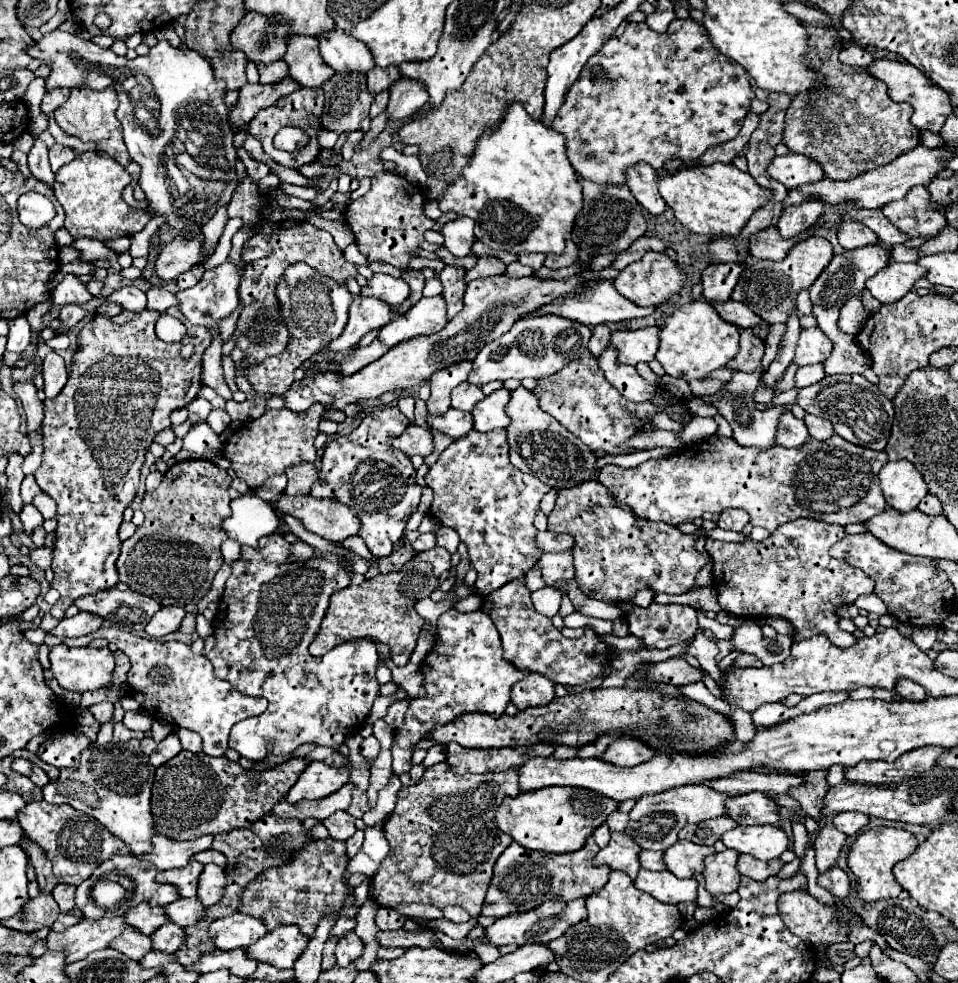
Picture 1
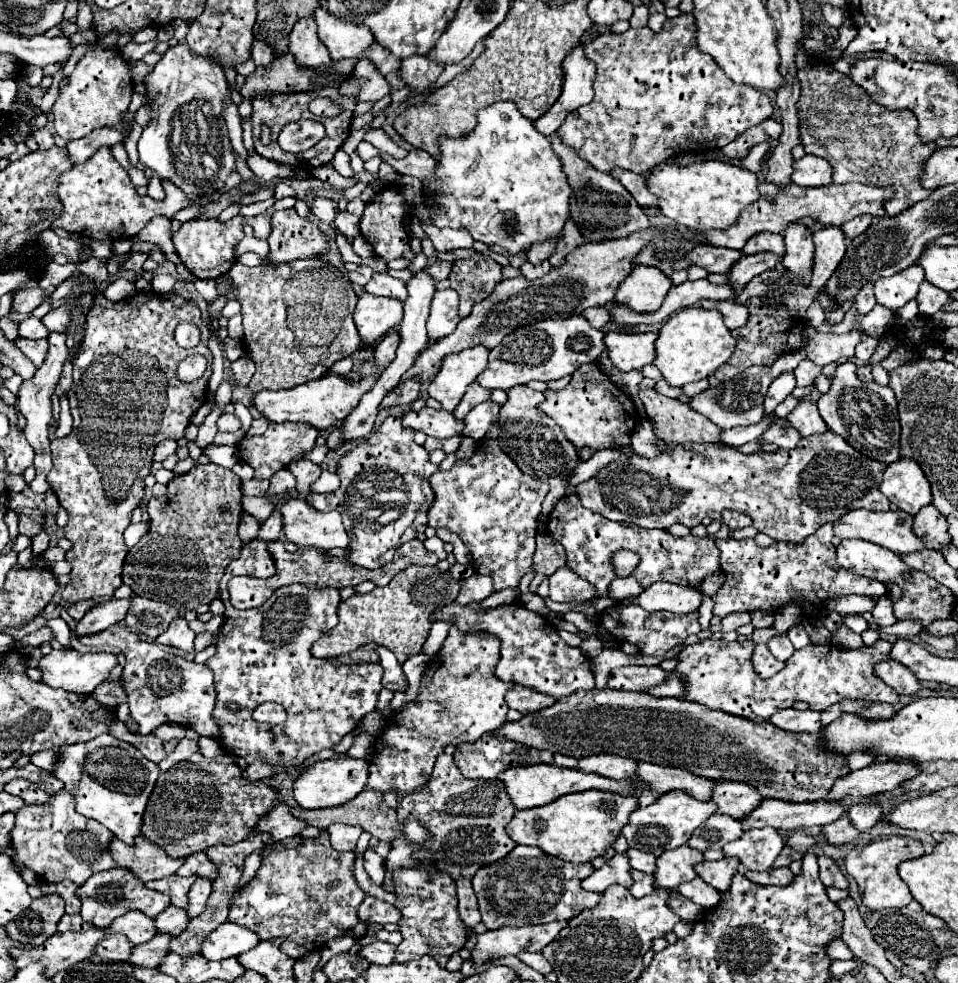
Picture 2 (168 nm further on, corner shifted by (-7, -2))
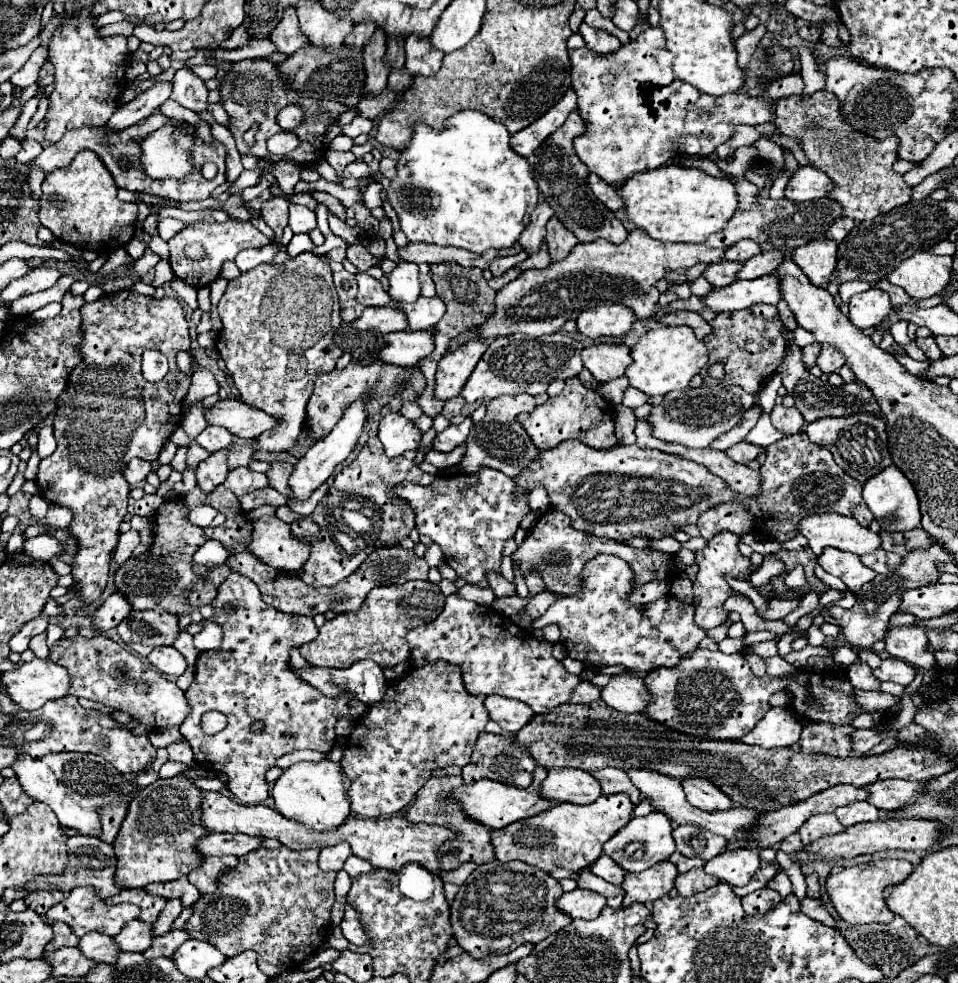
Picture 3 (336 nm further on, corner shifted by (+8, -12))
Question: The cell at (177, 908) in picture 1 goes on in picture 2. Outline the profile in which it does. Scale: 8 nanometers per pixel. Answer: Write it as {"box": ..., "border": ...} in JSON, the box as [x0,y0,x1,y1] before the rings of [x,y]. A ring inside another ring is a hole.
{"box":[155,905,189,935],"border":[[[171,905],[155,917],[155,927],[159,933],[179,935],[183,931],[183,927],[187,927],[187,923],[189,923],[187,911],[179,909],[179,907],[171,907]]]}

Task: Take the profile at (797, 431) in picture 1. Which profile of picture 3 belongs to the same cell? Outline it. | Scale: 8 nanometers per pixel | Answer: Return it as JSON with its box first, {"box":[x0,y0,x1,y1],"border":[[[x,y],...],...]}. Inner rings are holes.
{"box":[726,441,764,465],"border":[[[742,441],[742,443],[736,443],[734,447],[730,447],[730,449],[726,451],[726,455],[728,455],[732,461],[736,461],[736,463],[746,465],[748,461],[756,459],[758,453],[762,453],[762,451],[764,451],[762,447],[756,447],[756,445],[752,445],[752,443]]]}

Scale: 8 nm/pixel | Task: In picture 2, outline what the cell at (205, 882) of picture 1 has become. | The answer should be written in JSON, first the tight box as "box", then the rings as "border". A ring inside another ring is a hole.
{"box":[187,879,213,917],"border":[[[197,879],[189,891],[189,907],[187,913],[189,917],[197,917],[203,913],[203,907],[207,907],[207,899],[213,891],[213,881],[211,879]]]}

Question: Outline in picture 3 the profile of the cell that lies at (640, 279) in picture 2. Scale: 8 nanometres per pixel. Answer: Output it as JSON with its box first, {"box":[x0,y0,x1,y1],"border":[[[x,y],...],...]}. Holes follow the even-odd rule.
{"box":[576,305,636,339],"border":[[[604,305],[580,313],[576,325],[584,337],[596,339],[596,337],[622,337],[630,331],[634,321],[636,317],[628,307]]]}

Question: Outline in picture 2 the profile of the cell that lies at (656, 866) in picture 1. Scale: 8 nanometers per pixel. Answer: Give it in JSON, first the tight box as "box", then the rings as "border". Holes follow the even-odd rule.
{"box":[627,849,655,873],"border":[[[627,849],[627,857],[633,869],[643,871],[643,873],[655,873],[655,855],[643,853],[637,849]]]}

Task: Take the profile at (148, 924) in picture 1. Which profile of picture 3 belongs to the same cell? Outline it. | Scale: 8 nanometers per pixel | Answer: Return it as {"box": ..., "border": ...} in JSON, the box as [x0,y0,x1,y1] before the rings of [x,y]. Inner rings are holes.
{"box":[78,933,118,965],"border":[[[88,933],[80,939],[78,949],[84,953],[84,957],[96,961],[96,963],[108,963],[112,965],[118,959],[118,947],[112,937],[106,937],[104,933]]]}

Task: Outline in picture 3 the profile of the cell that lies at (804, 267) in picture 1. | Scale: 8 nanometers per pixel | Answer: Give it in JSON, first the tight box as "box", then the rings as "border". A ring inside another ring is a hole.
{"box":[792,239,836,287],"border":[[[816,239],[810,241],[792,253],[792,261],[804,271],[812,285],[824,287],[836,267],[836,241]]]}

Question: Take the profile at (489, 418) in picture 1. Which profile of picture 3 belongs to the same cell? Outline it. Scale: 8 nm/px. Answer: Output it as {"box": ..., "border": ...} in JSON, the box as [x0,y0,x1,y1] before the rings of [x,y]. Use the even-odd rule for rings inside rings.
{"box":[432,419,472,453],"border":[[[466,419],[466,421],[462,421],[460,425],[450,425],[448,429],[444,429],[442,433],[438,433],[438,435],[434,437],[432,449],[434,449],[434,451],[442,451],[442,453],[452,451],[456,445],[460,445],[460,443],[466,441],[470,427],[472,427],[472,419]]]}

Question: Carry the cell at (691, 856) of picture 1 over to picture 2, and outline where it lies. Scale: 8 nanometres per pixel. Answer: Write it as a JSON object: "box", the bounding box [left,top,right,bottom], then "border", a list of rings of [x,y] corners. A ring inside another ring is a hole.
{"box":[655,845,705,889],"border":[[[681,845],[677,849],[663,853],[661,857],[657,857],[655,887],[677,889],[681,883],[695,879],[695,865],[701,861],[705,861],[703,853],[689,845]]]}

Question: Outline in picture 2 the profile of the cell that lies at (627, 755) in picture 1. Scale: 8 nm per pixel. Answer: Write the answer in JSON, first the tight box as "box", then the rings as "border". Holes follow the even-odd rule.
{"box":[579,755,639,779],"border":[[[591,755],[579,759],[579,769],[585,773],[599,773],[611,779],[629,779],[635,775],[639,761],[623,759],[621,755]]]}

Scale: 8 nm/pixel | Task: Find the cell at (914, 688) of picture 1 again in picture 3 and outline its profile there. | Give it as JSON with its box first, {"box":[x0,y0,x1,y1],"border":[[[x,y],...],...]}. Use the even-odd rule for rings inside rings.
{"box":[848,661,880,691],"border":[[[862,661],[848,665],[848,679],[852,679],[852,687],[856,687],[856,689],[874,691],[880,687],[880,681],[872,675],[872,669]]]}

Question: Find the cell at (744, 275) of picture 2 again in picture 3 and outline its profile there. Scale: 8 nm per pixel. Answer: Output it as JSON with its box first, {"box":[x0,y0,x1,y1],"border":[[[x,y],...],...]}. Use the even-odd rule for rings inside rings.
{"box":[738,249,786,279],"border":[[[780,249],[762,251],[760,255],[756,255],[744,263],[744,267],[738,273],[738,279],[758,279],[764,275],[770,275],[778,269],[778,265],[784,261],[784,257],[786,255]]]}

